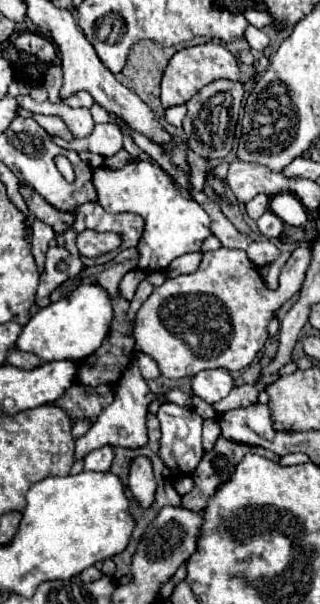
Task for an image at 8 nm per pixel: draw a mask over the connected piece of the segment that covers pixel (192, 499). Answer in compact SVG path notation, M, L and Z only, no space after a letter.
M219 437L215 447L203 455L201 463L197 465L195 473L191 475L195 481L195 487L181 497L181 507L195 511L195 513L203 511L207 505L207 497L211 497L211 493L215 493L215 489L219 489L219 485L223 481L227 481L227 477L231 477L231 473L235 471L235 465L243 459L245 453L257 453L271 461L281 459L277 453L273 453L269 449L233 443L233 441Z

